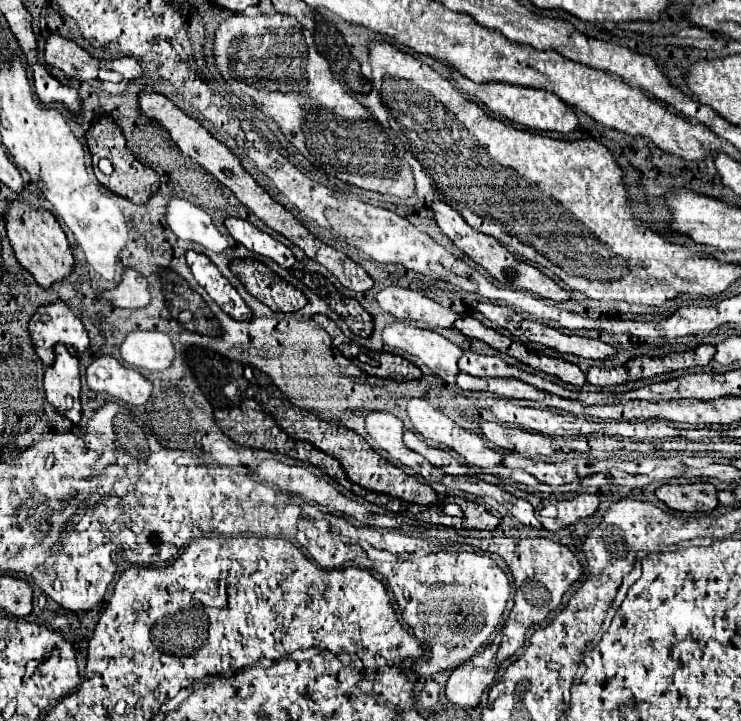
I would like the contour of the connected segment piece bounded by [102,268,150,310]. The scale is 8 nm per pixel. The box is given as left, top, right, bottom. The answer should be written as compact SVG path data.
M126 268L124 280L114 290L104 292L102 296L120 308L134 308L136 310L136 308L144 308L146 304L150 304L148 282L140 272L136 272L132 268Z

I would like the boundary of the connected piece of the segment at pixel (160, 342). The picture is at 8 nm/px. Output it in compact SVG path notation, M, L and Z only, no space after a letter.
M130 332L120 348L122 360L132 368L166 370L174 362L174 344L164 332Z

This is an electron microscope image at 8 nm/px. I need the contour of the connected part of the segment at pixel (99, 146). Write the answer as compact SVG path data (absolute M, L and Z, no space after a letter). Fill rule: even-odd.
M102 116L102 118L90 128L90 132L88 132L88 148L90 148L90 152L92 152L92 166L94 166L96 178L98 178L98 182L104 184L110 192L114 192L114 194L118 194L118 196L122 196L122 198L128 198L128 200L134 202L134 204L146 204L148 198L154 196L154 192L158 192L158 174L156 174L152 168L140 164L140 162L136 160L136 156L128 150L126 138L124 138L122 130L116 126L116 122L112 120L112 116ZM102 158L108 158L108 160L112 162L112 166L114 166L114 172L112 172L110 176L104 176L104 174L100 172L100 168L98 168L98 162L100 162Z

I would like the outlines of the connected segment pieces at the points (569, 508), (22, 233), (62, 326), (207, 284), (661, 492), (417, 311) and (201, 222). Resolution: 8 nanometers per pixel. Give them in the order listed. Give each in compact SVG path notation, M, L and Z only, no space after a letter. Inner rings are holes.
M578 494L572 500L560 500L560 502L556 502L558 520L544 518L542 526L546 530L552 530L552 532L562 530L566 526L572 526L572 524L592 516L598 510L598 504L600 504L600 500L598 500L596 494Z
M22 200L6 202L6 230L18 262L22 264L22 268L26 268L34 276L38 286L50 288L52 284L70 276L74 268L74 256L66 240L66 234L62 232L60 224L50 212L36 210Z
M62 300L38 308L30 320L30 332L34 350L46 366L54 364L54 346L60 342L78 358L90 348L84 324Z
M186 252L188 266L192 268L192 274L196 282L216 300L216 304L230 314L238 322L250 322L252 320L252 310L244 304L236 288L220 274L220 270L212 264L212 260L204 254L198 252Z
M662 484L656 490L660 502L678 512L712 512L718 506L718 492L714 484Z
M400 286L384 288L376 294L376 302L382 310L390 312L398 320L418 320L426 322L430 328L454 328L454 322L460 318L452 310L422 296L420 292Z
M172 198L166 208L166 222L176 236L204 246L206 250L224 252L230 248L230 240L218 232L218 228L212 224L210 214L188 200Z

